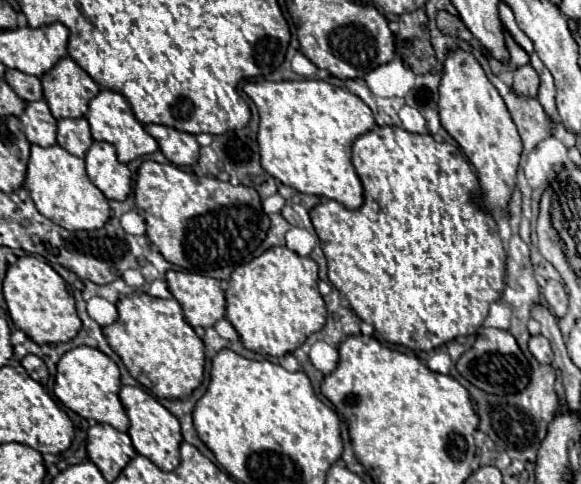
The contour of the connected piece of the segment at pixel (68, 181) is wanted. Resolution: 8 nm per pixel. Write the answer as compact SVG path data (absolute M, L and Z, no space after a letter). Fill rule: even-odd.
M33 145L31 147L25 183L29 187L31 199L35 201L35 207L39 209L39 213L67 231L101 229L111 217L109 199L87 179L85 161L71 155L59 145L53 145L53 147Z

